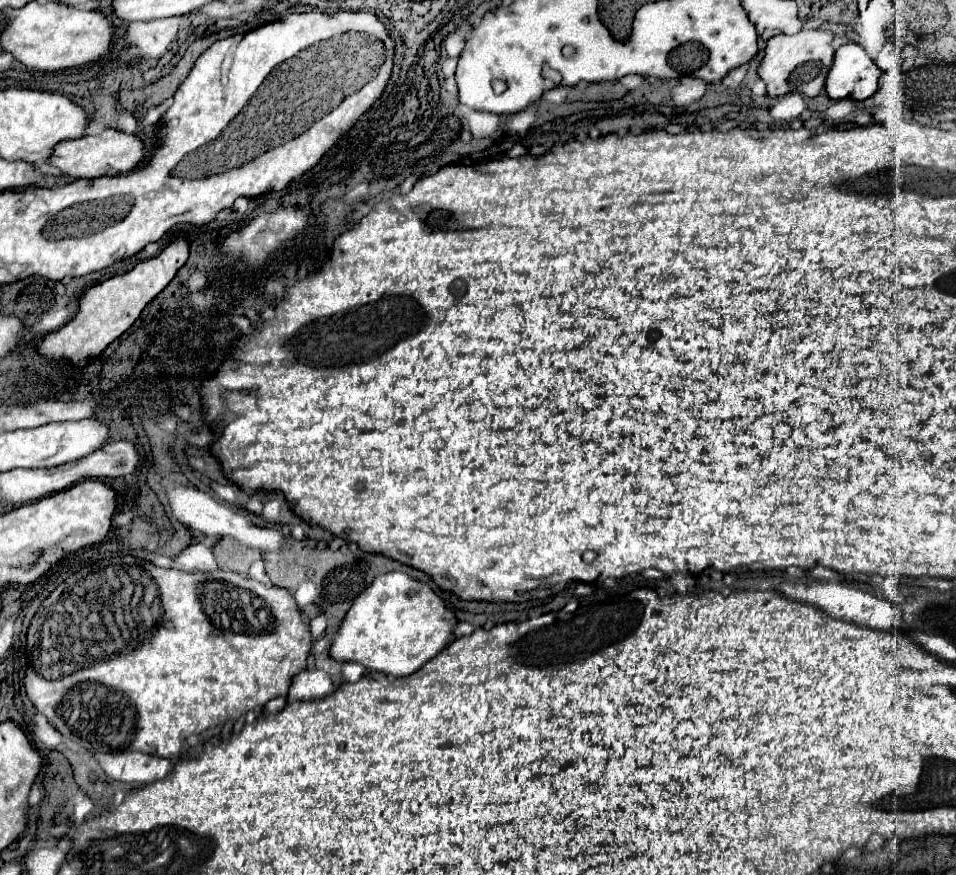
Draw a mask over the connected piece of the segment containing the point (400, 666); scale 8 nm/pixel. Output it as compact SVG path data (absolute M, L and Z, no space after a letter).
M389 572L385 576L375 578L375 584L371 584L371 588L367 588L367 592L361 592L361 596L357 596L357 600L353 602L351 610L347 612L339 632L333 638L329 654L335 660L361 662L369 670L379 670L379 672L401 678L401 676L413 674L427 660L431 660L433 656L443 652L443 648L447 648L447 644L451 644L455 640L455 634L453 634L455 626L457 626L455 614L443 604L443 600L425 582L413 580L403 572Z

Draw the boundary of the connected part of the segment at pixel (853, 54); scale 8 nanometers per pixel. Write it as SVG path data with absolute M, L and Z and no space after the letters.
M849 42L835 52L825 90L833 100L867 100L879 88L881 68L871 60L863 46Z

